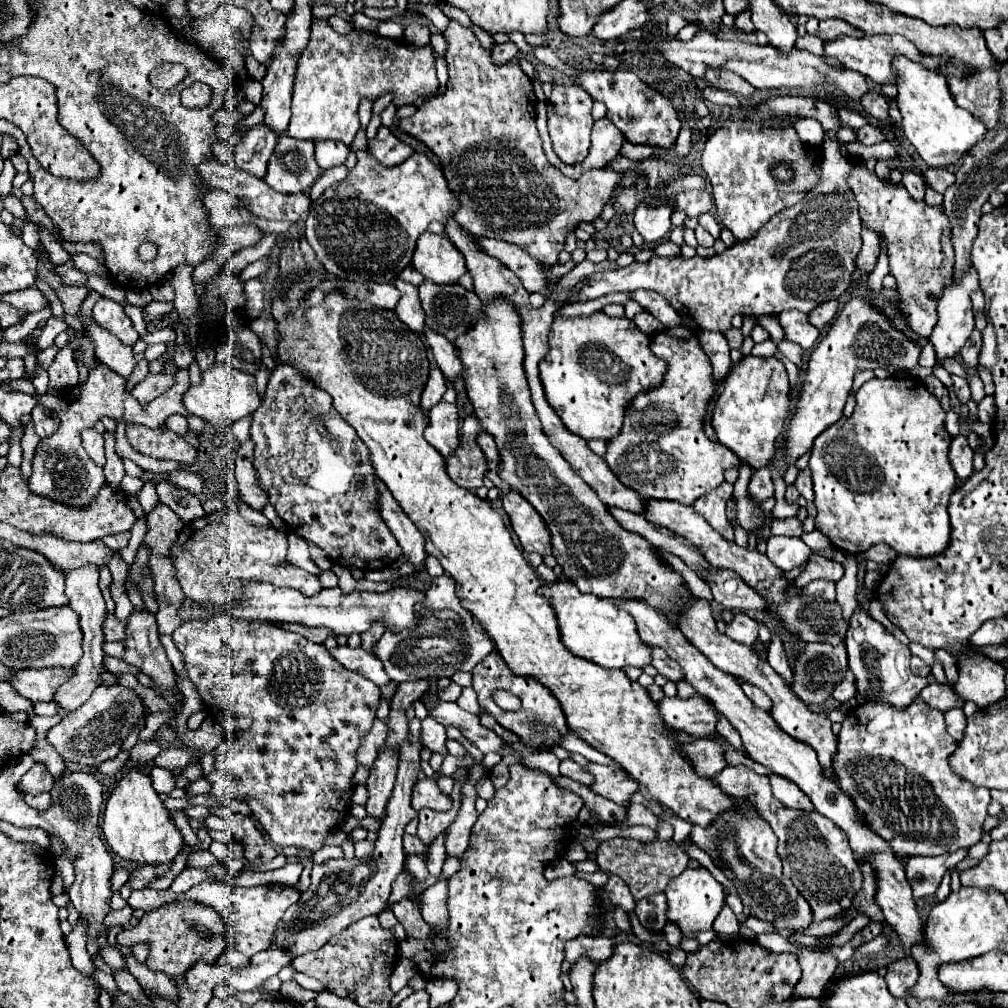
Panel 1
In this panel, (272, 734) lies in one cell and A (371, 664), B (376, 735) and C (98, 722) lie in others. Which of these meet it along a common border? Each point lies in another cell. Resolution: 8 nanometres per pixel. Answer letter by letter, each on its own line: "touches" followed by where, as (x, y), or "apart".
A: touches (353, 671)
B: touches (360, 740)
C: apart

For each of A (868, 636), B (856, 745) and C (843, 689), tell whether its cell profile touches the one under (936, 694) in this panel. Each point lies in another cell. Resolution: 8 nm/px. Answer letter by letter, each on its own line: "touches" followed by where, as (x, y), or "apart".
A: touches (924, 688)
B: touches (929, 707)
C: apart

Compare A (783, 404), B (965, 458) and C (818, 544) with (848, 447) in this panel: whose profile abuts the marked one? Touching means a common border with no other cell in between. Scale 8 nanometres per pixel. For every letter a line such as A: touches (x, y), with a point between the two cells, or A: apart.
A: apart
B: touches (950, 462)
C: touches (825, 536)

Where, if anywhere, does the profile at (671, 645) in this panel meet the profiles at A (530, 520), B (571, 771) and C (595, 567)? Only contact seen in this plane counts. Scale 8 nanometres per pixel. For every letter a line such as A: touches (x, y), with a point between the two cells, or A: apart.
A: apart
B: apart
C: touches (650, 605)

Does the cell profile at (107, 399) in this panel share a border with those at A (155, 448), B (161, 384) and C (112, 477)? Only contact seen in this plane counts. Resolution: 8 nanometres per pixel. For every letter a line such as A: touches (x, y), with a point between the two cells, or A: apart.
A: touches (144, 425)
B: touches (154, 398)
C: touches (103, 474)

